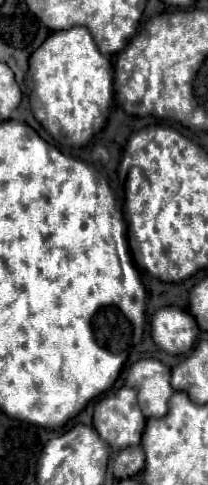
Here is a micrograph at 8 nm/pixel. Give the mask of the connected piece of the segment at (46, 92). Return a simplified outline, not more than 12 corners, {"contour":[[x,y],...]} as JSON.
{"contour":[[87,28],[29,58],[34,117],[63,146],[107,122],[113,64]]}

